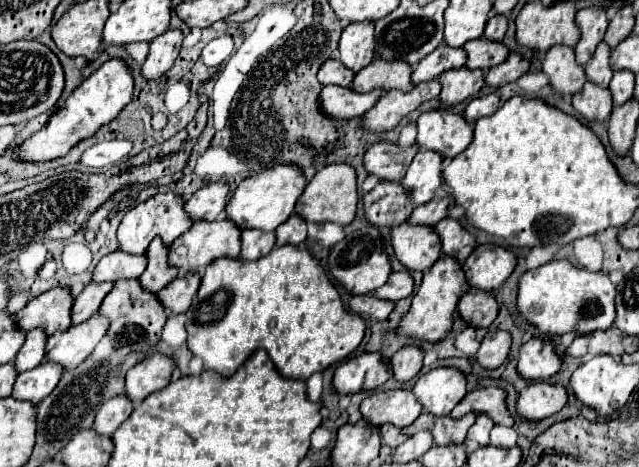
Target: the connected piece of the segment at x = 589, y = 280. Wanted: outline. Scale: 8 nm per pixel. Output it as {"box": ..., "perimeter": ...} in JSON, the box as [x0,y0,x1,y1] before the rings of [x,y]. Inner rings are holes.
{"box":[517,260,615,338],"perimeter":[[[551,260],[535,270],[527,270],[519,278],[517,312],[527,324],[535,326],[541,334],[549,338],[563,336],[565,332],[575,332],[577,336],[583,336],[597,330],[607,330],[609,326],[613,326],[613,320],[615,320],[615,284],[603,272],[589,272],[589,270],[577,268],[569,260]]]}

